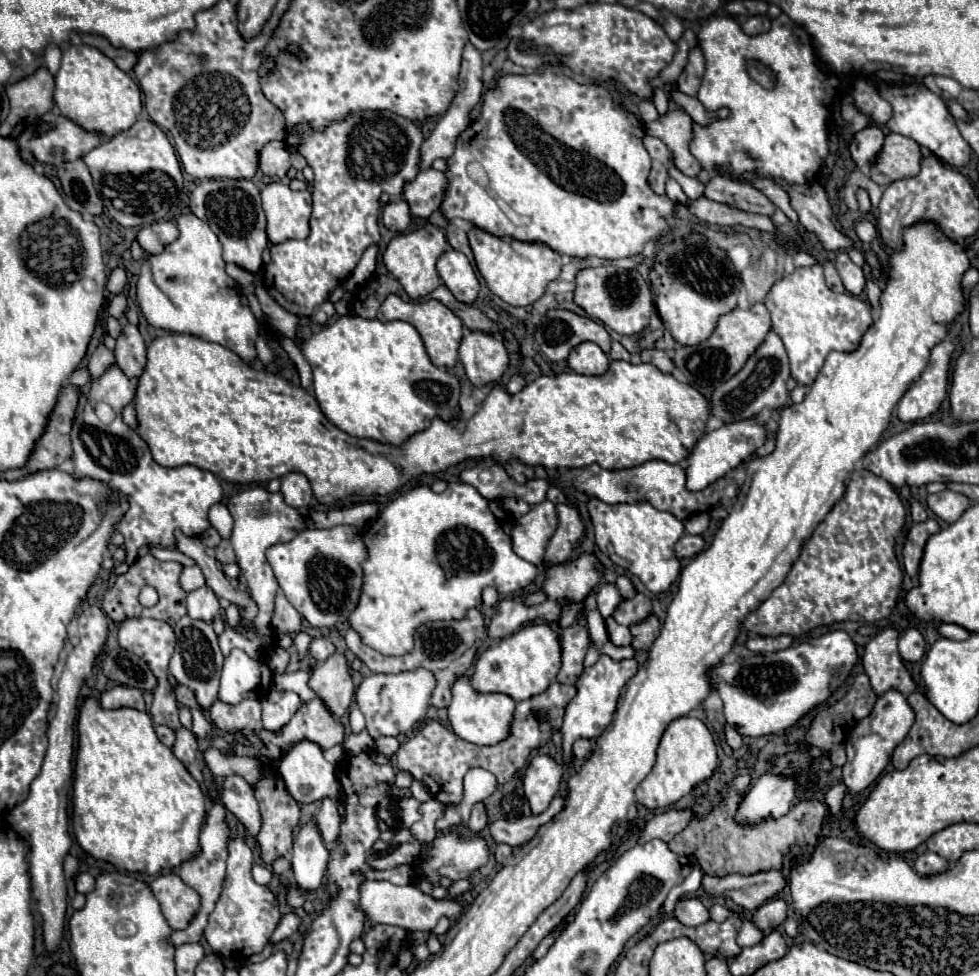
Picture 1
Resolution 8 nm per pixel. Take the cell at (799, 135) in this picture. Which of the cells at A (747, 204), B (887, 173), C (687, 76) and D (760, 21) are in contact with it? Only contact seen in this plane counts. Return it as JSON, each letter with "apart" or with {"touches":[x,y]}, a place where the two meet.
{"A":{"touches":[723,176]},"B":"apart","C":{"touches":[704,69]},"D":{"touches":[754,35]}}

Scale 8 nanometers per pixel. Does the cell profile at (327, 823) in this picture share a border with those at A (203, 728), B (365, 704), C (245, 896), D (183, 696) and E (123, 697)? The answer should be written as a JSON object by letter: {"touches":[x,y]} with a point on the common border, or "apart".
{"A":"apart","B":"apart","C":"apart","D":"apart","E":"apart"}

